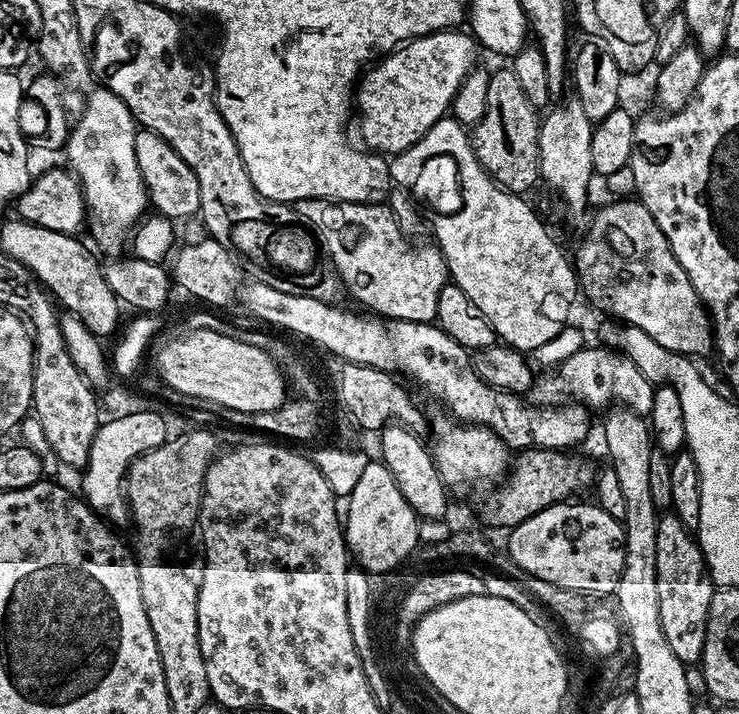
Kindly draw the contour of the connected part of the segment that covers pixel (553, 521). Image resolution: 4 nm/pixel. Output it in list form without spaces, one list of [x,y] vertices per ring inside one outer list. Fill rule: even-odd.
[[[557,502],[544,508],[540,512],[534,513],[530,518],[526,518],[522,523],[516,525],[507,533],[508,536],[508,552],[512,555],[512,560],[518,567],[528,576],[536,576],[539,580],[550,582],[558,590],[564,588],[568,594],[612,594],[615,593],[618,586],[618,578],[622,574],[622,566],[624,565],[624,526],[621,521],[615,520],[610,514],[606,514],[606,510],[602,510],[600,505],[595,502],[589,504],[572,504],[573,502]]]

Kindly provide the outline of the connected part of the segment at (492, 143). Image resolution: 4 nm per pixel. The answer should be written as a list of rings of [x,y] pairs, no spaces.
[[[504,66],[488,78],[488,89],[484,99],[484,107],[479,113],[478,119],[471,129],[470,139],[472,149],[478,158],[478,162],[491,174],[492,180],[500,187],[507,189],[516,195],[527,195],[528,190],[537,185],[537,180],[532,176],[532,168],[540,168],[540,155],[538,154],[538,134],[540,133],[541,113],[526,98],[526,90],[522,90],[522,84],[512,73],[511,67]]]

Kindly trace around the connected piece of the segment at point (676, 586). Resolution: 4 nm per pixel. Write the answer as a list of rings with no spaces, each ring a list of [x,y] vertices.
[[[664,514],[658,519],[658,618],[662,618],[662,634],[666,634],[666,642],[670,642],[670,650],[685,666],[699,665],[704,655],[706,642],[706,622],[714,591],[714,581],[708,564],[704,561],[704,552],[693,529],[687,528],[675,514]]]

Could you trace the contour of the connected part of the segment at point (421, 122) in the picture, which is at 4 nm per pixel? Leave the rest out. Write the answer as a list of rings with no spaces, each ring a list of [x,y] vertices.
[[[449,30],[446,32],[431,32],[429,36],[417,36],[408,41],[406,44],[400,45],[399,48],[387,53],[379,62],[373,63],[361,75],[358,81],[358,87],[354,92],[354,104],[358,109],[358,116],[360,112],[360,136],[364,139],[363,147],[371,150],[377,154],[389,154],[388,152],[404,152],[415,149],[416,144],[422,138],[422,134],[426,134],[426,130],[430,130],[430,126],[434,126],[434,122],[445,119],[449,115],[452,107],[452,100],[458,94],[458,90],[462,86],[462,82],[468,77],[472,71],[477,67],[476,52],[478,53],[478,45],[476,37],[464,30]]]

